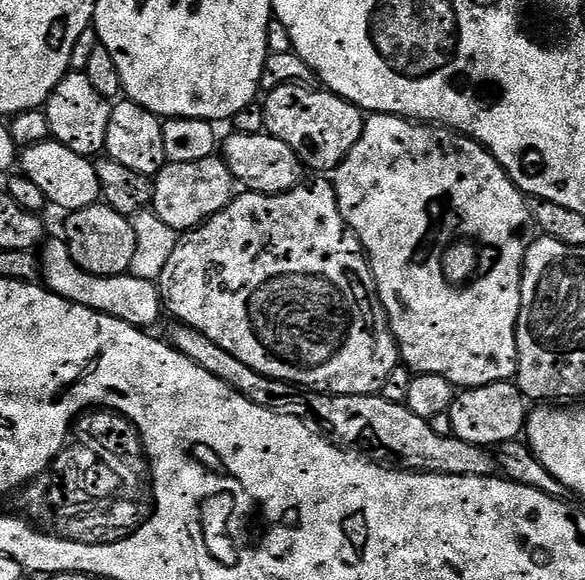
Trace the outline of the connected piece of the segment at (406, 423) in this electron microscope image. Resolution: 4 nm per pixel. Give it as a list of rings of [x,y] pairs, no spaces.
[[[183,324],[173,327],[171,345],[206,368],[210,376],[218,376],[222,384],[262,408],[294,416],[294,420],[302,420],[302,424],[306,424],[310,432],[322,436],[327,442],[351,448],[373,460],[383,460],[389,467],[402,470],[483,478],[491,478],[497,473],[496,460],[489,447],[466,444],[466,440],[452,436],[438,436],[438,432],[430,428],[428,419],[414,416],[414,412],[410,412],[405,403],[391,402],[374,394],[318,394],[311,388],[274,380],[270,376],[254,372],[254,368],[242,364],[238,356],[230,356],[226,348],[218,348],[218,344],[210,340],[210,336],[202,336],[202,332]]]

